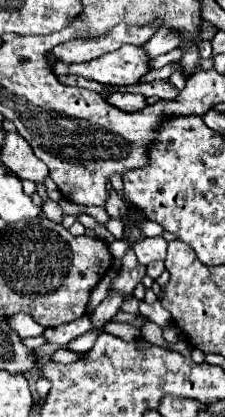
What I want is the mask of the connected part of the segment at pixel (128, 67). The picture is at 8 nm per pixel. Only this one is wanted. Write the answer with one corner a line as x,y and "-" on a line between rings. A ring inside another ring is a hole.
125,45
117,51
105,53
93,61
83,63
57,63
55,75
81,75
97,83
113,85
135,85
139,77
147,73
147,57
141,47

